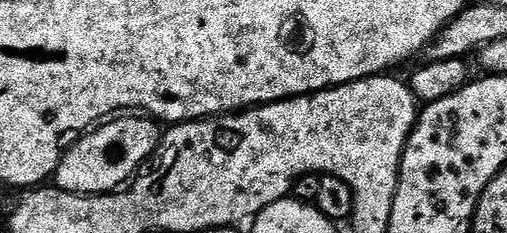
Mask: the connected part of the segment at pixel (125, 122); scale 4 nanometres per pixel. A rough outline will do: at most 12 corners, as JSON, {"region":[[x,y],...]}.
{"region":[[141,113],[110,118],[62,155],[72,195],[124,188],[162,128]]}

